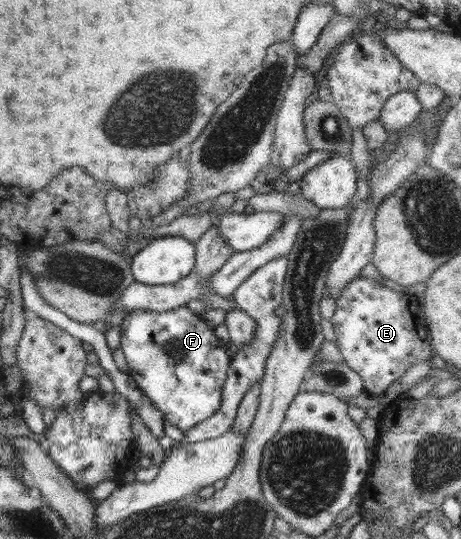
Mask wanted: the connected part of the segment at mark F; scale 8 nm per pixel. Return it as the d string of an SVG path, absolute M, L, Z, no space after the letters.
M186 306L164 312L135 310L123 319L120 336L120 348L128 365L126 374L144 393L144 397L148 397L160 411L165 421L185 432L220 410L221 391L231 357L224 343L216 337L214 329L207 325L204 318L192 314Z

